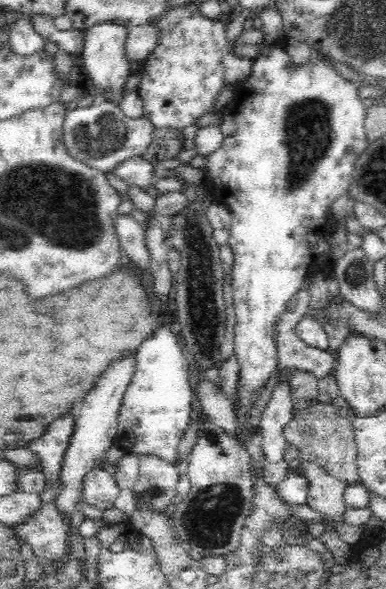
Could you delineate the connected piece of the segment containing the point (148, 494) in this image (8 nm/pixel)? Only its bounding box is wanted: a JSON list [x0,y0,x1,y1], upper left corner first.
[135,454,179,511]

